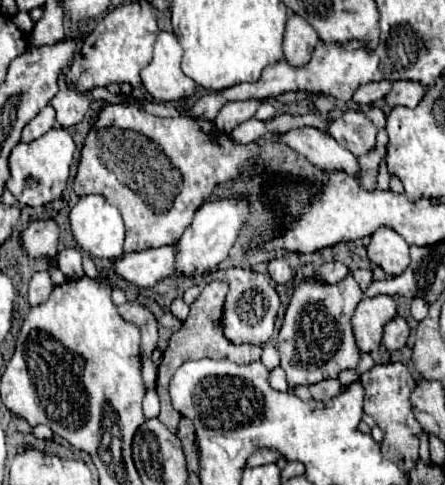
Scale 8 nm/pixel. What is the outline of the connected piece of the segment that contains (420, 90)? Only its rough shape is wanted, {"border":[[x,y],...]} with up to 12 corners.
{"border":[[395,82],[385,96],[389,106],[415,108],[427,86]]}

